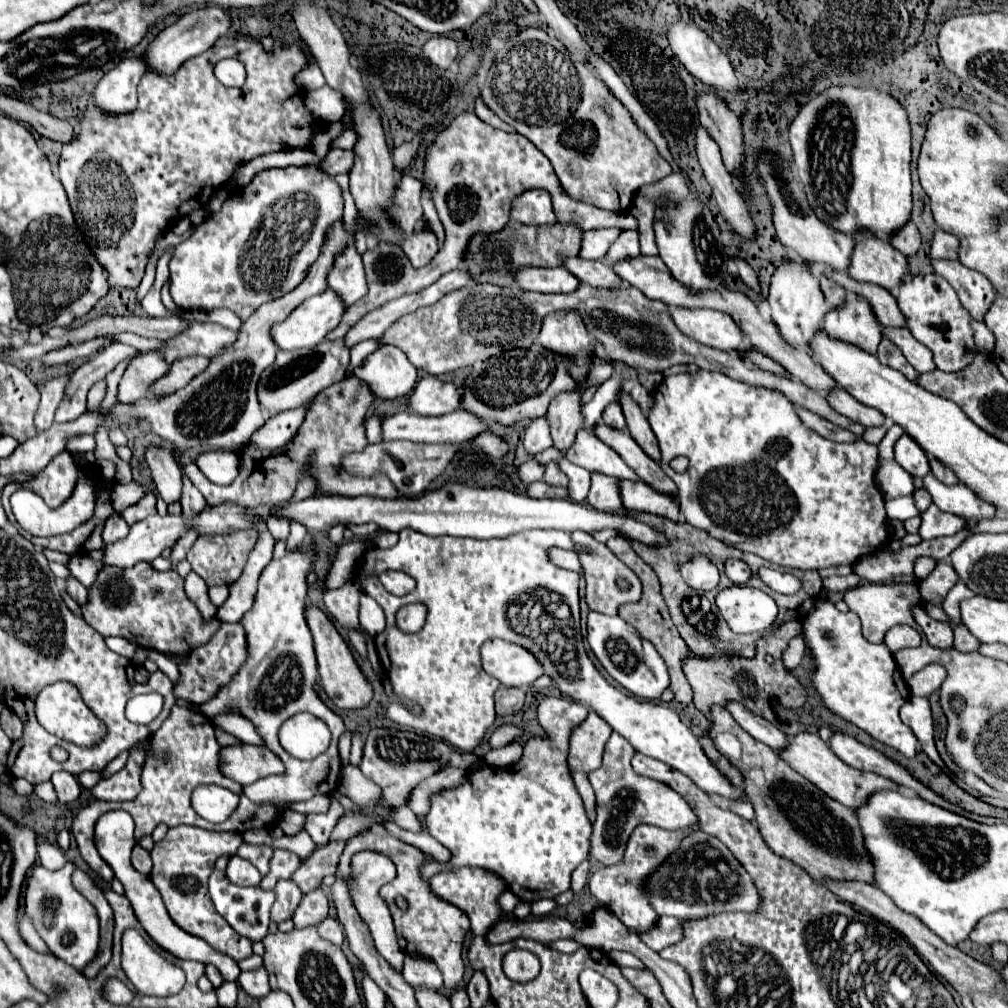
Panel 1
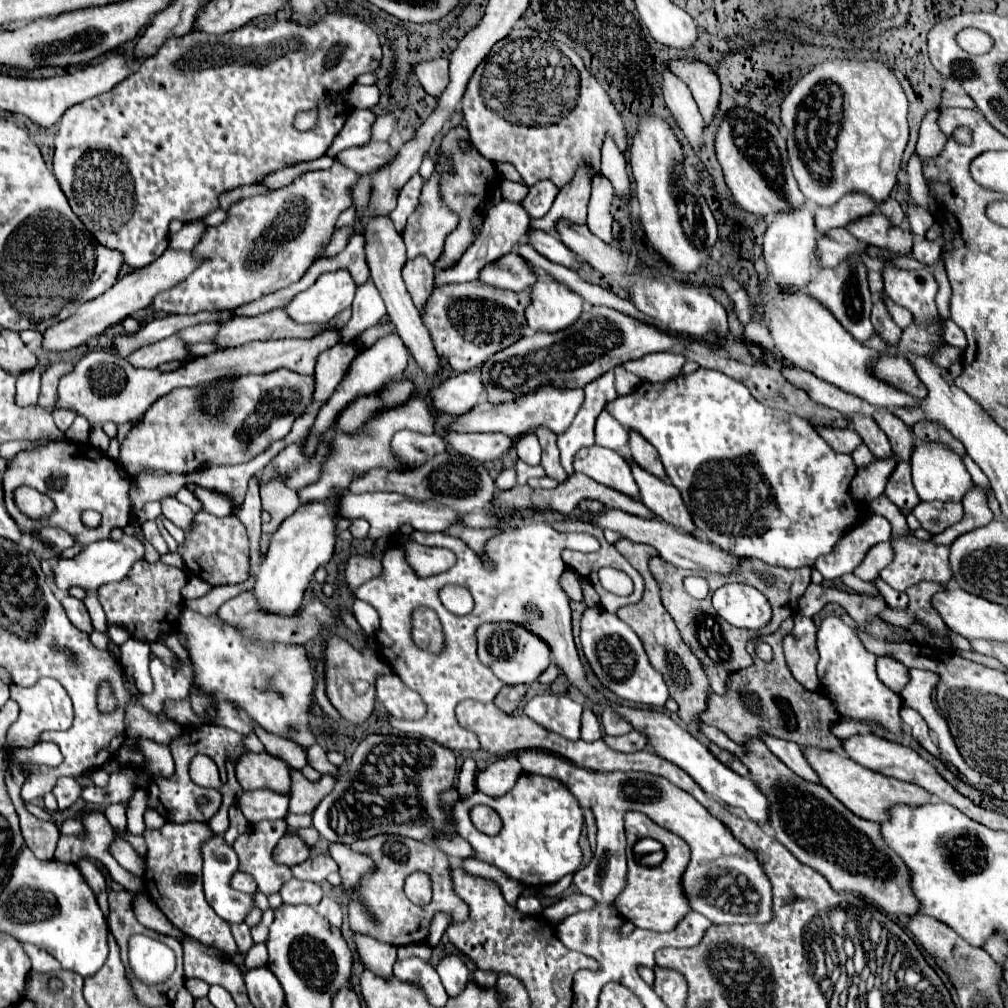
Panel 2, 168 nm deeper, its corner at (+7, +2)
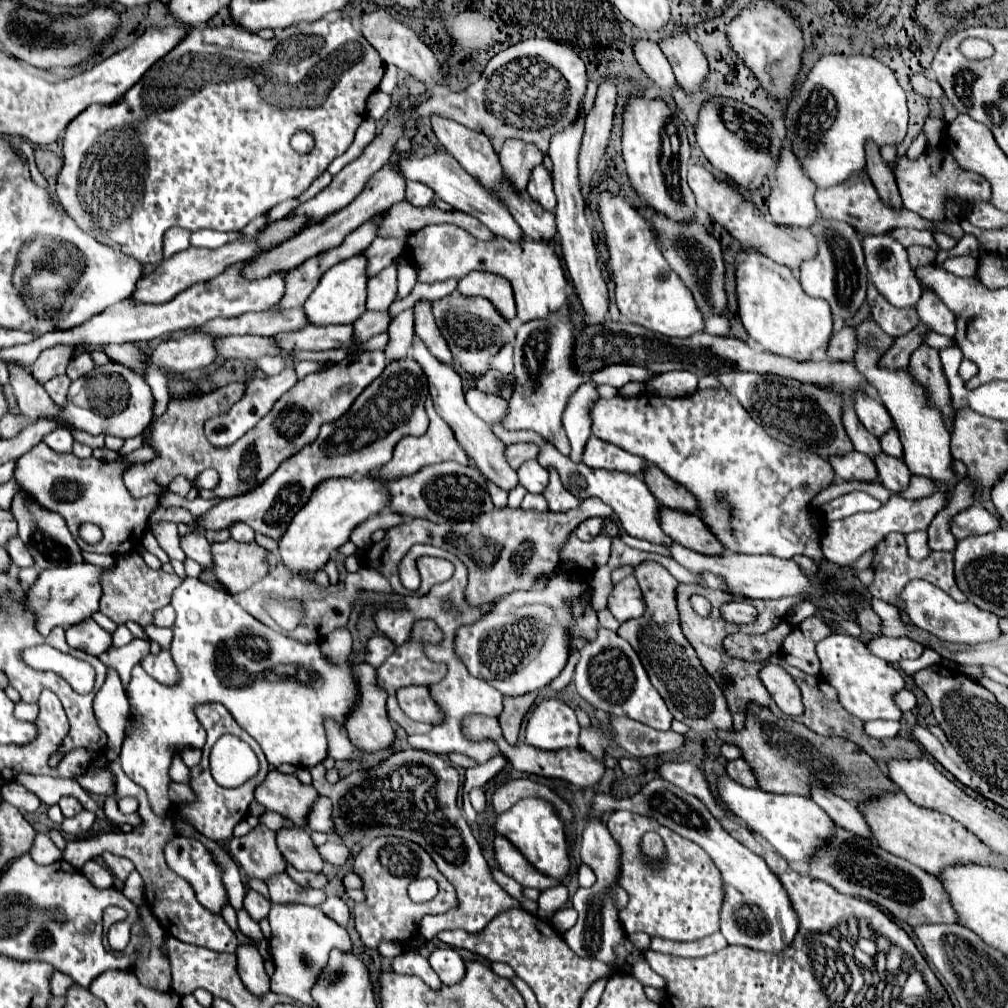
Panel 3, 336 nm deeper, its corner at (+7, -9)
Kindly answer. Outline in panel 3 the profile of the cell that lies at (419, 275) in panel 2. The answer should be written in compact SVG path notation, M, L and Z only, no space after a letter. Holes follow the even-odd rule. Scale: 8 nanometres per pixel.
M419 301L415 305L415 335L427 345L429 353L433 353L435 359L439 359L441 363L447 363L447 365L453 363L449 345L447 345L445 337L441 335L439 327L431 315L431 303L429 301Z

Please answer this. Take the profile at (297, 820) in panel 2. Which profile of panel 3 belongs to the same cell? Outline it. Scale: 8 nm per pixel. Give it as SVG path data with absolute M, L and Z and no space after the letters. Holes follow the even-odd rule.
M265 811L265 813L259 817L259 821L261 821L263 825L267 825L269 829L273 829L273 831L277 831L281 825L293 825L291 821L283 819L279 813L271 813L271 811Z

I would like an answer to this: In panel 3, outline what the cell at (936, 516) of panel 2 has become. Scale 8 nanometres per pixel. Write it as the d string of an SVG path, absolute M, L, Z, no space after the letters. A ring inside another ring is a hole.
M975 503L971 509L965 509L963 513L955 515L951 523L951 531L955 539L965 539L969 535L983 535L991 533L1001 527L1001 519L993 513L989 513L981 503Z

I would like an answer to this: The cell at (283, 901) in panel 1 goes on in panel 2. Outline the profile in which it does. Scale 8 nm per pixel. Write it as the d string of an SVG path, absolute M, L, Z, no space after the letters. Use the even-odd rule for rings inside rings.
M263 820L263 822L257 822L257 824L251 824L233 844L237 856L239 856L239 870L241 872L247 872L255 878L259 890L265 894L265 896L271 896L271 894L277 894L283 886L283 882L287 882L287 878L293 878L291 874L291 868L287 866L281 866L273 860L273 848L275 844L279 842L279 838L285 834L287 830L287 822L285 820L275 820L275 822L269 822L269 820Z

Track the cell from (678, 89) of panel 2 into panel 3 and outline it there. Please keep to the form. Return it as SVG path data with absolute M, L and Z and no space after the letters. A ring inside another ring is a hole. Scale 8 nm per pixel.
M637 39L633 43L633 53L637 63L641 65L641 69L657 83L657 87L661 87L665 93L669 93L675 87L675 77L671 71L671 65L667 61L667 57L663 57L659 45L651 39Z

